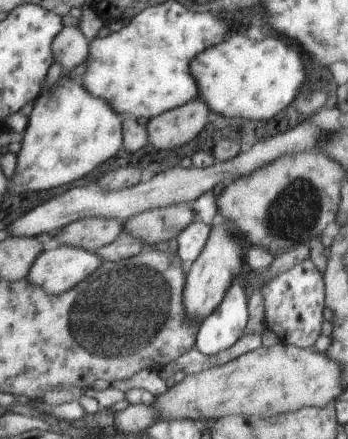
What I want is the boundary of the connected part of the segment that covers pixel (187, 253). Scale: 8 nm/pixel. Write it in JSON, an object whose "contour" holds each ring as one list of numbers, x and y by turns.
{"contour":[[196,218,177,235,177,256,183,261,195,261,207,243,211,226]]}

